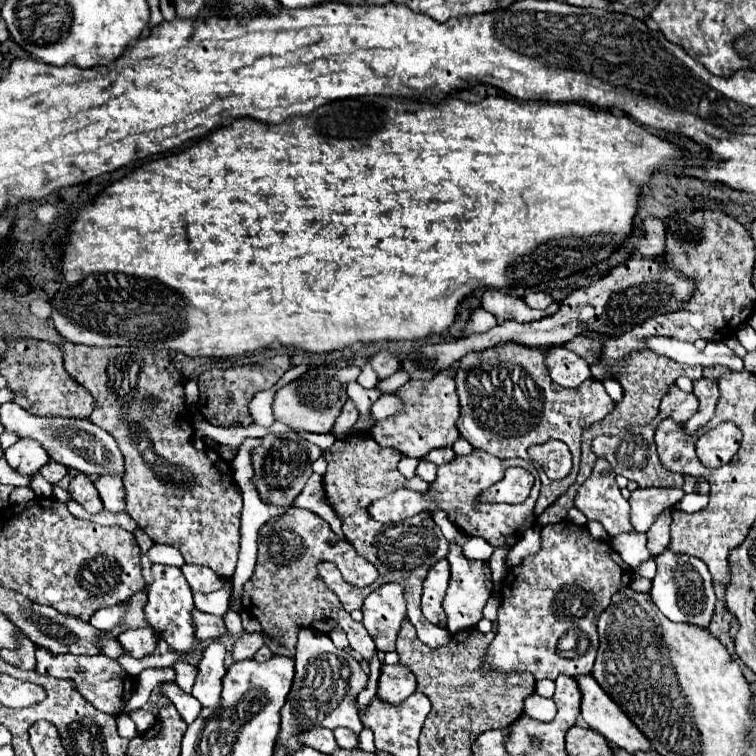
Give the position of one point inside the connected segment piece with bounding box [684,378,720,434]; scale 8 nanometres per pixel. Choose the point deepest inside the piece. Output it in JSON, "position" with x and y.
{"position":[706,390]}

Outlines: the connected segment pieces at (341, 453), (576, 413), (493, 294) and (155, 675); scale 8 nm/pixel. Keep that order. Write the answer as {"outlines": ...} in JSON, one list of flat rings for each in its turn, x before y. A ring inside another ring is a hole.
{"outlines":[[[356,434,354,438,346,440,336,440,332,448,324,450,324,458,328,462,328,470,324,474,324,490,328,494,328,500,332,502,338,518,342,518,342,530,346,540,360,552,368,562,376,564,378,568,378,578,374,584,366,588,332,588,344,610,352,612,356,608,362,608,364,598,376,590,378,586,386,582,398,582,404,588,404,598,408,604,408,618,414,624,418,638,432,648,444,646,450,640,450,632,446,628,430,624,420,610,420,598,422,598,422,582,428,574,428,570,446,558,448,554,448,540,442,536,438,524,432,520,428,512,420,512,400,524,380,524,368,514,368,506,378,500,388,496,394,490,408,488,408,490,428,490,428,484,420,480,418,476,406,480,402,474,398,474,396,466,402,458,402,454,394,448,382,448,376,444,376,440,368,434]],[[516,344,494,346,492,350,466,354,458,362,456,372,456,388,462,408,458,430,476,450,484,450,496,458,528,460,528,448,534,444,544,444,546,440,562,440,568,444,574,458,572,474,552,482,552,488,546,490,544,471,541,471,542,486,534,508,538,516,576,482,584,428,606,418,614,410,614,400,608,396,600,380,588,378,578,388,556,386,544,366,544,350,546,348,528,350,526,346]],[[486,290,482,296,482,308,494,314,498,320,516,320,516,322,532,322,544,316,554,314,554,306,548,310,534,310,524,300,512,298,498,290]],[[166,666,166,668,146,668,142,670,138,676,136,676,136,688,134,688,134,694,132,698,128,700,126,708,122,710,122,714,130,714,138,708,142,708,148,698,150,698,150,692,154,686,160,686,160,682,174,682,176,680,176,670,174,666]]]}

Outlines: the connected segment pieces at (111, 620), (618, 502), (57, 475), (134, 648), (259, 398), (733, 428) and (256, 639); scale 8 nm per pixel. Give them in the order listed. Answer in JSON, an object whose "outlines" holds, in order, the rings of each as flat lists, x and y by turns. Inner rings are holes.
{"outlines":[[[124,604,120,606,114,606,114,608,104,608,104,610,98,610,92,618,90,618,90,624,92,626,116,626,116,622,120,622,120,618,124,616]],[[598,460,590,478,580,486,574,506,588,520,600,522,610,536,632,532,630,504,622,498,608,462]],[[50,460,48,464,44,464,44,466,40,468,40,474,42,474,48,482,58,484,58,482,68,474,68,468,62,466,62,464,58,464,58,462,54,462,54,460]],[[128,630,118,636,120,646,132,658,150,656,156,650,156,634,154,630]],[[272,386,270,390,266,392,258,392,252,402,250,402,250,416,257,425,263,427,270,427,274,421,274,415,272,410,272,403,274,400,274,394,276,394,276,388]],[[722,422,698,438,696,454,706,468,720,468,734,458,740,448,740,440,740,428,734,422]],[[242,634,236,638,234,648,232,648,232,660,240,662,240,660,250,660,254,658,254,654,258,652,258,648,264,646,262,634]]]}

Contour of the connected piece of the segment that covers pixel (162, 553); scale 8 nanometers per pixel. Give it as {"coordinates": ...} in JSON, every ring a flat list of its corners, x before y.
{"coordinates":[[152,544,152,548,148,550,148,558,152,562,160,562,160,564,172,564,176,568,182,568,186,562,180,554,178,548,174,546,166,546,166,544]]}

